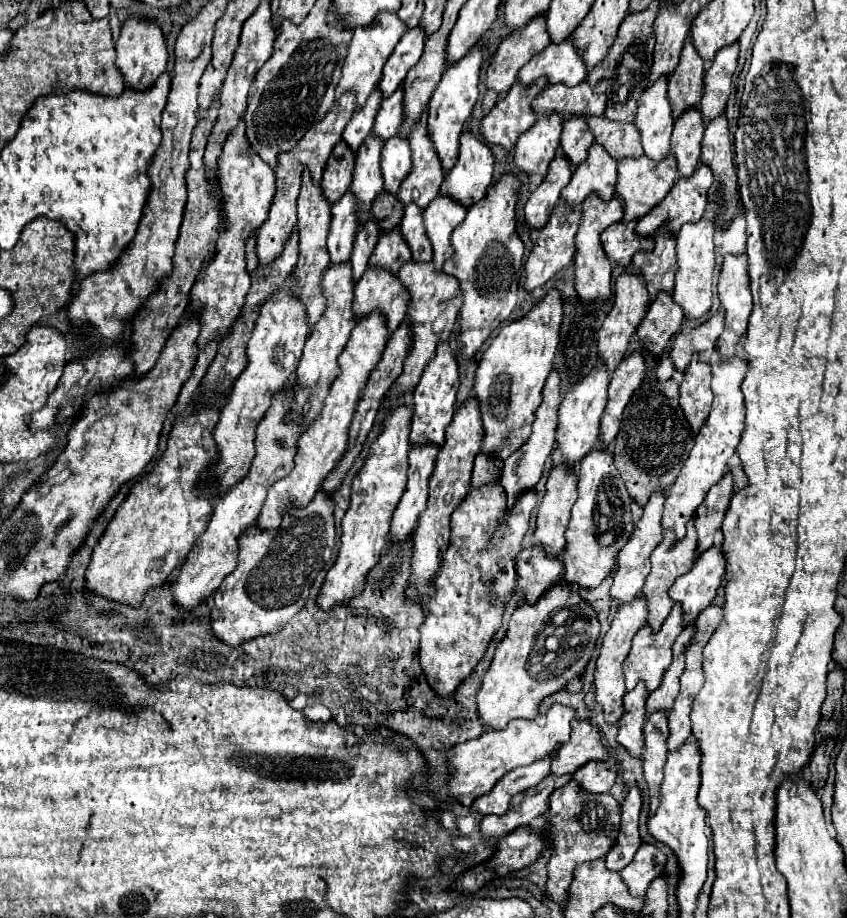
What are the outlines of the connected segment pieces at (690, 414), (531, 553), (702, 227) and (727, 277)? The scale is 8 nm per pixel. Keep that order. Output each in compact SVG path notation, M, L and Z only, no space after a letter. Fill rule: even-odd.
M694 355L688 369L684 371L684 381L680 385L680 407L694 433L698 433L704 425L712 405L710 377L710 365L702 363L698 355Z
M540 547L522 549L516 557L516 587L514 595L520 595L526 603L536 603L544 591L548 591L554 581L562 575L562 561L544 555Z
M700 219L696 223L686 223L676 233L676 283L674 301L682 307L686 317L698 319L706 315L712 307L712 275L714 275L714 221Z
M726 255L718 275L718 297L724 307L724 333L718 339L718 351L724 357L738 353L738 343L746 333L748 317L752 313L750 279L746 269L746 255Z

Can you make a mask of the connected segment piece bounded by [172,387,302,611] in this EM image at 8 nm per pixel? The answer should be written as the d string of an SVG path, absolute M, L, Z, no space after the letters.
M286 387L276 395L276 399L272 401L272 407L268 409L266 417L260 421L256 429L256 457L252 461L248 475L238 485L234 485L232 491L220 497L204 535L200 537L200 541L196 541L196 547L188 553L188 559L184 561L180 575L172 587L174 603L182 611L196 609L202 601L206 601L216 591L216 587L220 587L224 577L234 571L236 553L238 553L238 537L256 523L260 515L260 507L264 505L268 487L276 483L278 479L282 479L284 475L288 475L288 471L292 471L294 457L296 457L296 443L302 431L296 423L284 421L290 411L290 405L292 405L292 393Z

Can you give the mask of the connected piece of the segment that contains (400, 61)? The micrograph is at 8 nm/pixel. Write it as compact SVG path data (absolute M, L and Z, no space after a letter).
M420 27L410 29L402 35L402 39L396 45L394 53L386 61L382 81L378 83L378 91L382 93L382 99L390 97L402 85L406 73L422 57L422 49L424 49L424 31Z

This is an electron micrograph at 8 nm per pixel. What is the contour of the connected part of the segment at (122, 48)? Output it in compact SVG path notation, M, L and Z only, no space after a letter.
M126 19L126 23L122 25L122 33L116 41L116 67L124 77L126 89L136 89L136 91L150 89L152 83L156 83L156 79L166 71L166 63L168 63L168 53L160 27L140 19Z

